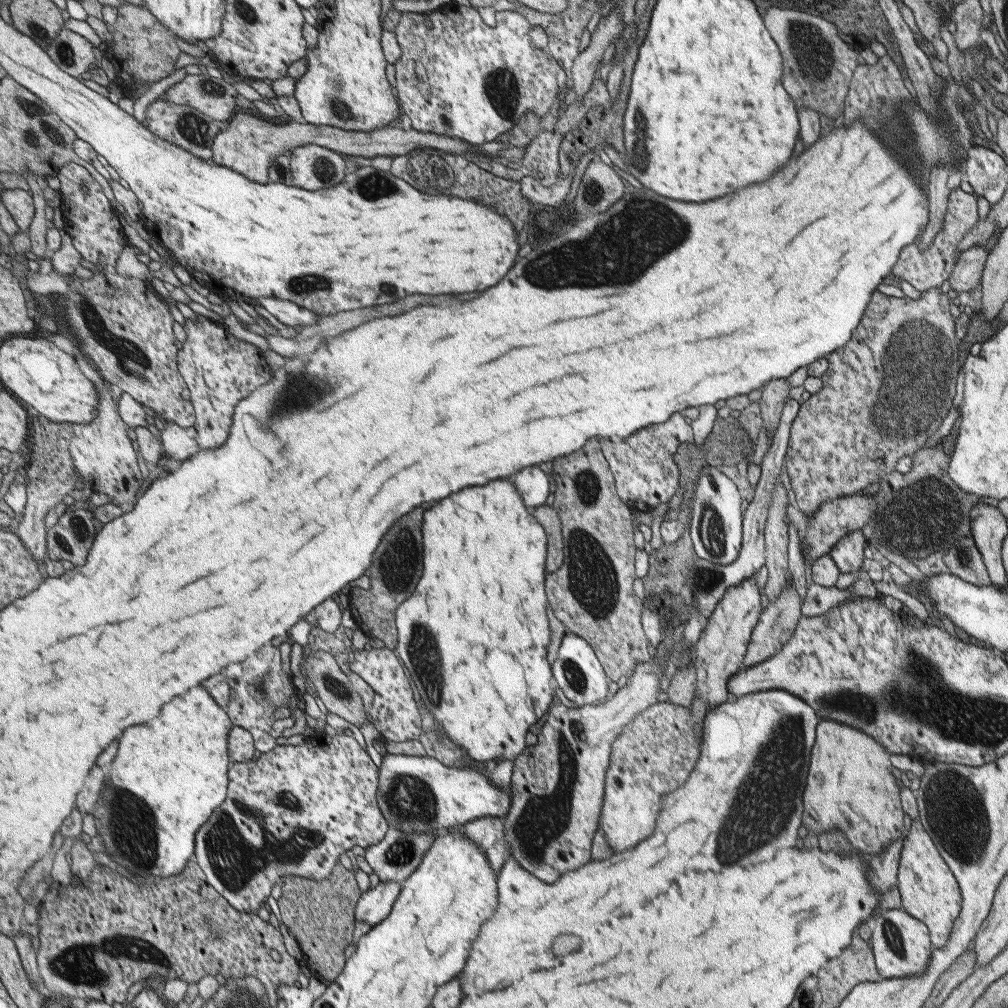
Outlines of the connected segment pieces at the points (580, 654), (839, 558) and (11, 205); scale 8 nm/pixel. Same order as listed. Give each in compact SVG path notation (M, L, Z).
M568 632L562 639L552 669L554 678L557 678L558 686L563 690L568 700L576 702L579 707L597 705L610 698L608 693L609 678L596 656L595 650L584 638Z
M852 531L841 538L829 556L841 573L857 572L862 567L866 547L866 538L862 536L862 531Z
M8 189L2 192L2 202L14 216L22 231L29 232L37 215L37 204L33 191Z

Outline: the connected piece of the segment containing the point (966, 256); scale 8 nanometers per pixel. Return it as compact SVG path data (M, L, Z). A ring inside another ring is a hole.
M975 245L962 251L962 256L955 262L955 269L950 277L950 286L957 292L967 292L976 289L981 284L983 270L988 260L989 252L984 246Z

